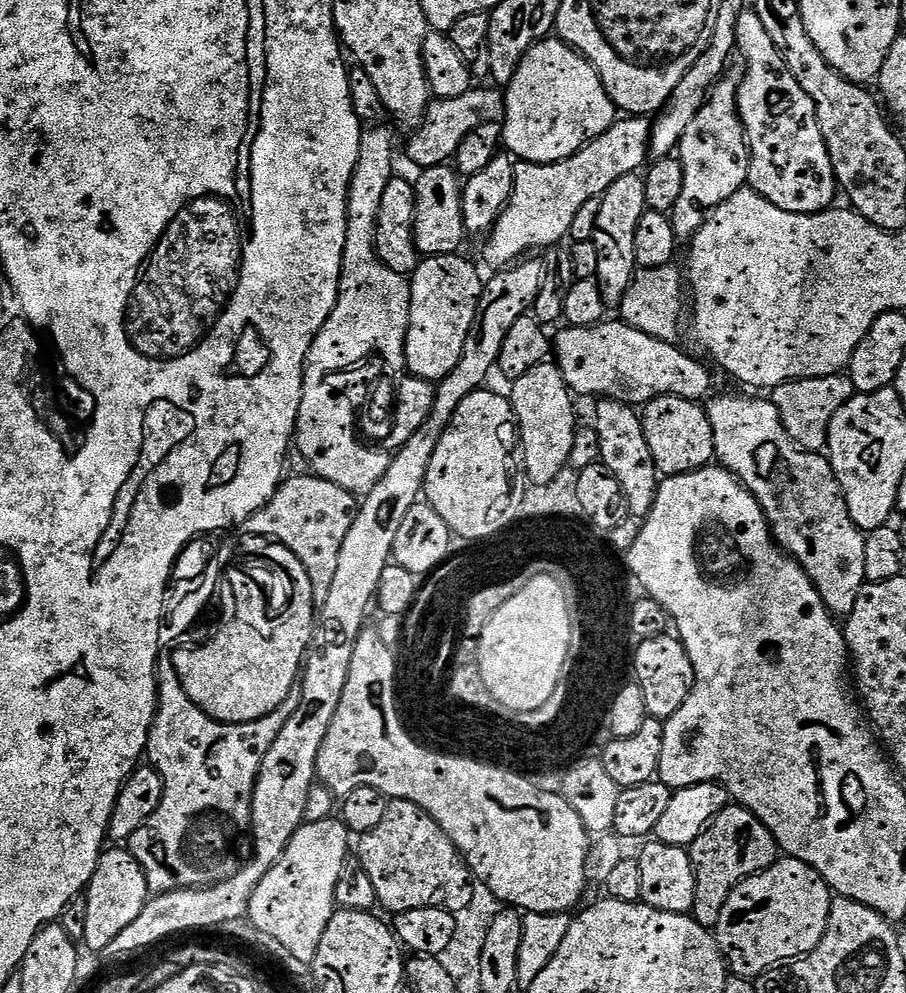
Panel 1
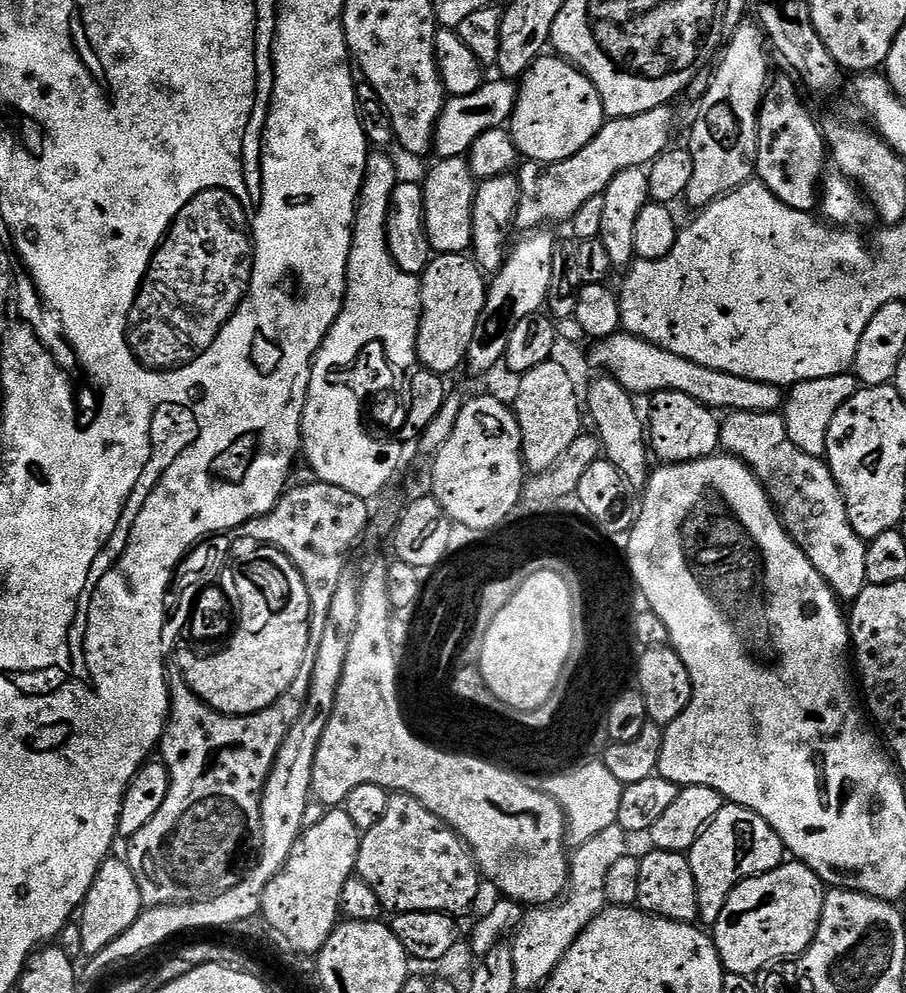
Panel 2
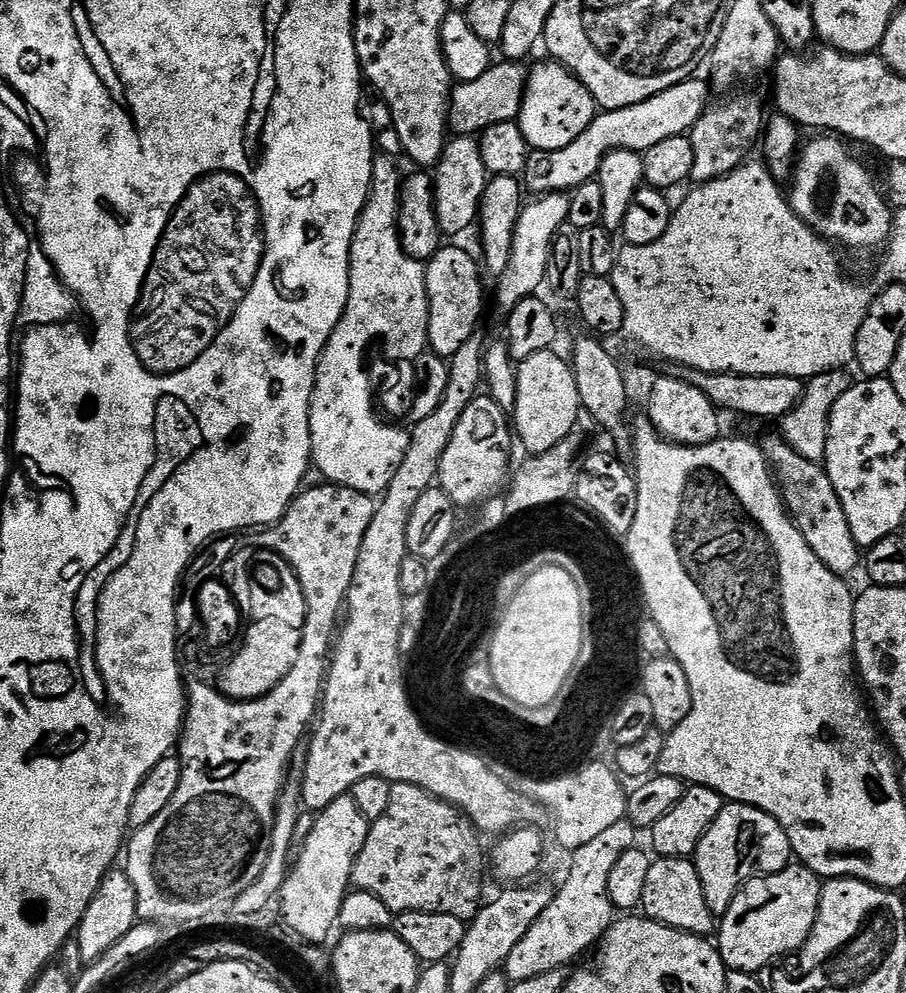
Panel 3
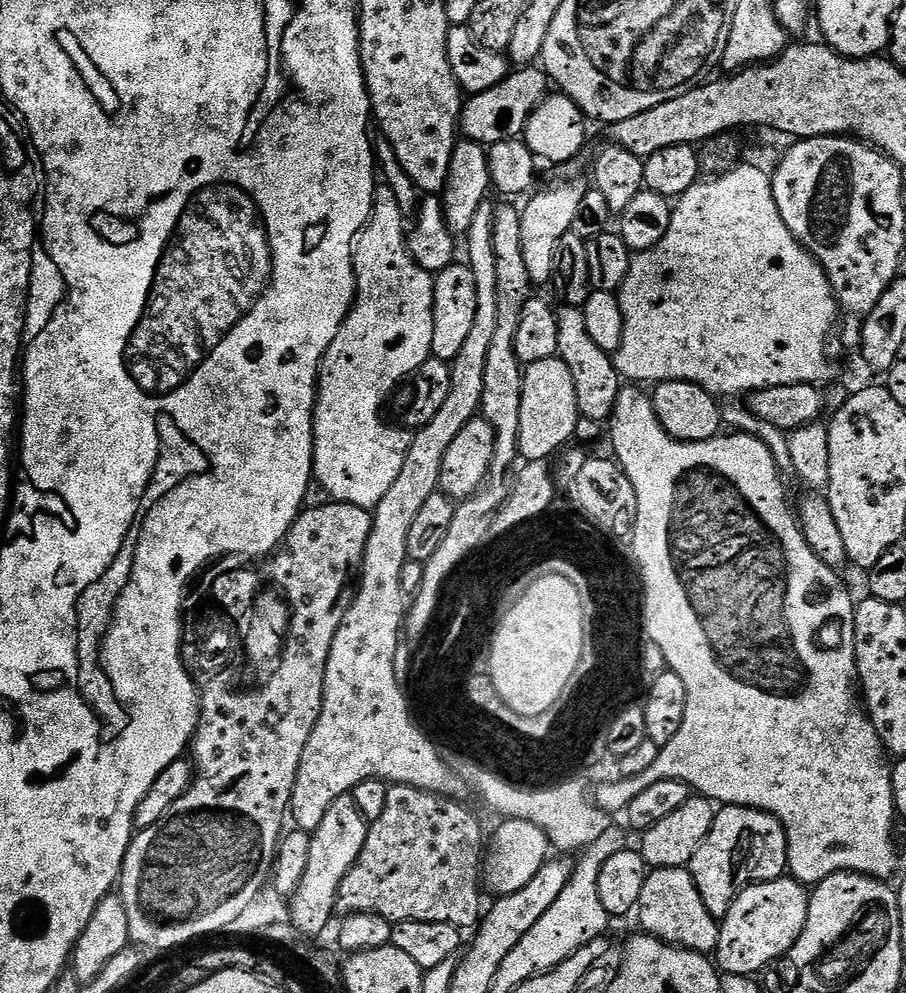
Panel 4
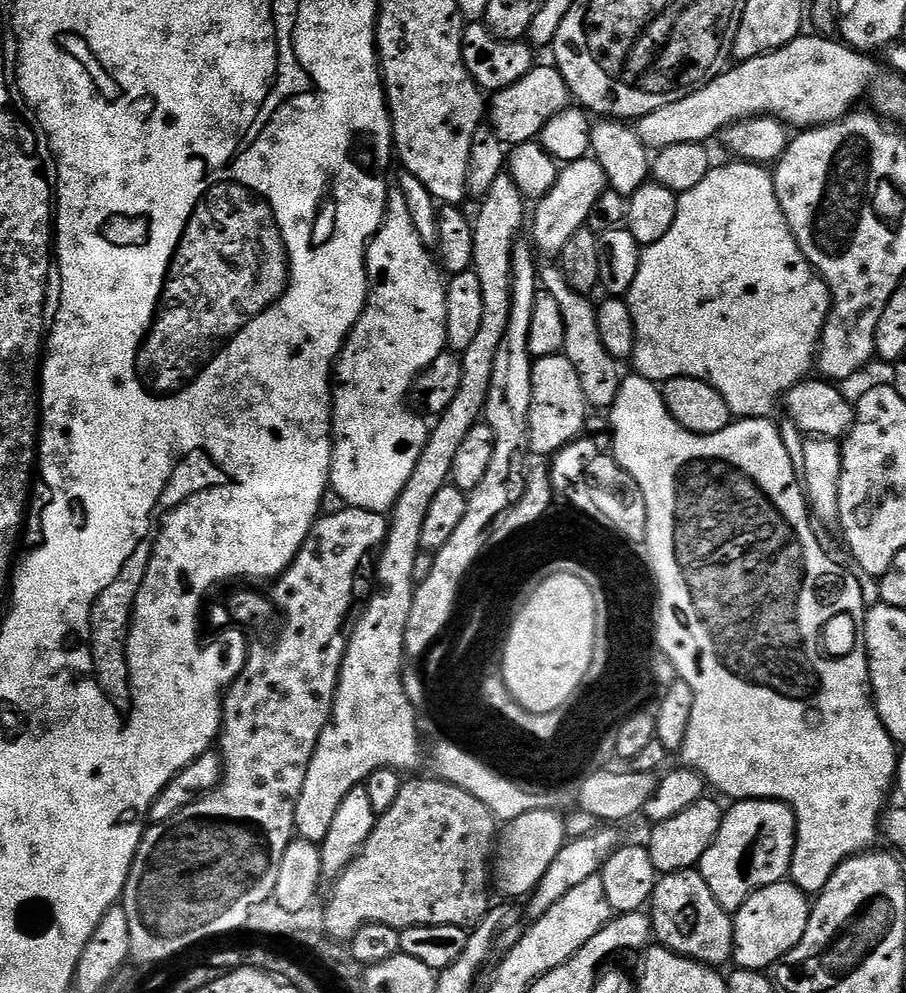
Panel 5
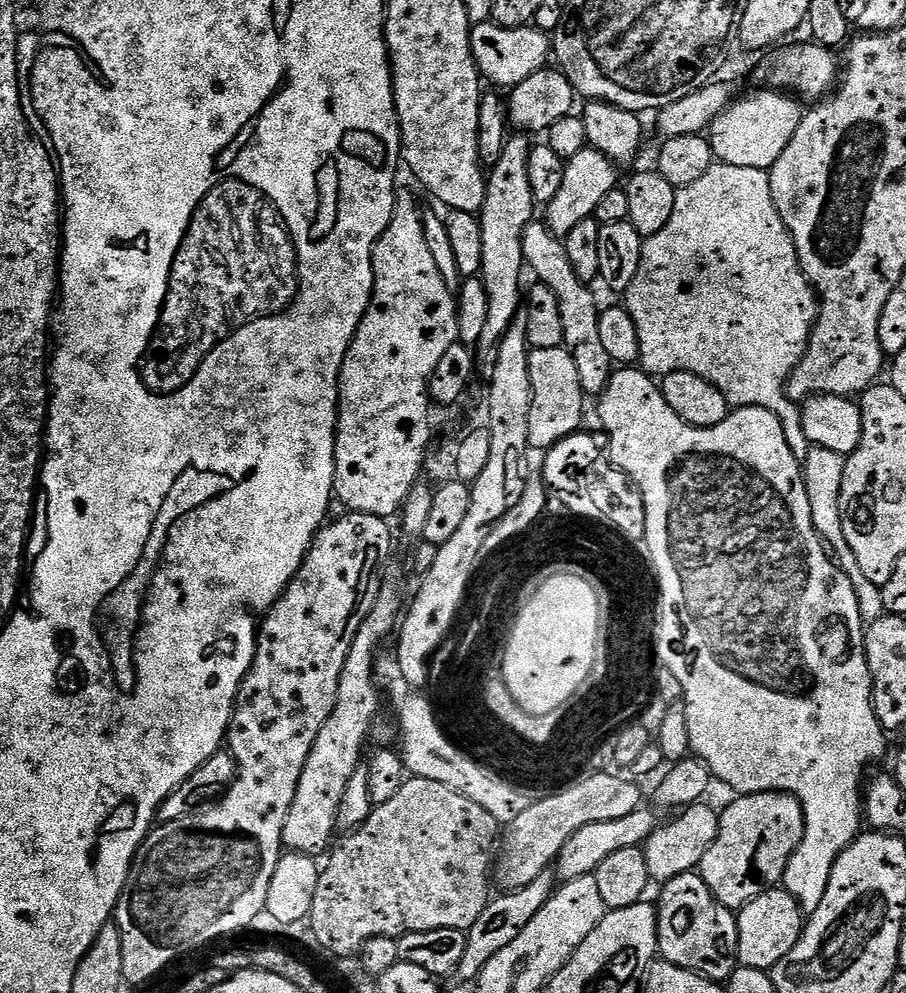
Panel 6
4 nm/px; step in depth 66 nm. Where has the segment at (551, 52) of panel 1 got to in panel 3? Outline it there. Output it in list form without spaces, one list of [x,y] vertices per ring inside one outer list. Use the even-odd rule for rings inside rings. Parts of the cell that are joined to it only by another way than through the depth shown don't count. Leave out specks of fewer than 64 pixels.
[[[558,63],[540,64],[526,80],[524,106],[520,111],[518,127],[529,149],[540,154],[559,154],[571,147],[597,119],[594,98],[582,82]]]

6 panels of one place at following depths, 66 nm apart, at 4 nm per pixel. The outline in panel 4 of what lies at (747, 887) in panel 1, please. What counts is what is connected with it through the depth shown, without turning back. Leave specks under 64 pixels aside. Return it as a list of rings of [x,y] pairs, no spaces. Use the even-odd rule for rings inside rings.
[[[791,878],[761,880],[743,888],[736,896],[736,901],[730,906],[728,913],[724,915],[720,925],[720,938],[714,953],[714,960],[719,971],[730,976],[755,977],[763,973],[773,962],[791,952],[806,926],[809,895],[809,889],[805,885]]]

